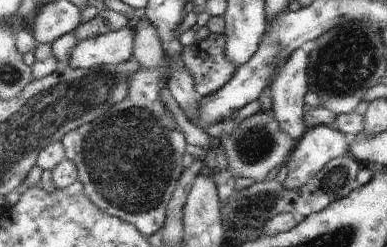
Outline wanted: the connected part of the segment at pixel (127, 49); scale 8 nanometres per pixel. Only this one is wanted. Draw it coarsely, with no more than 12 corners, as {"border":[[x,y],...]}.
{"border":[[126,27],[79,40],[70,67],[92,69],[135,59]]}

